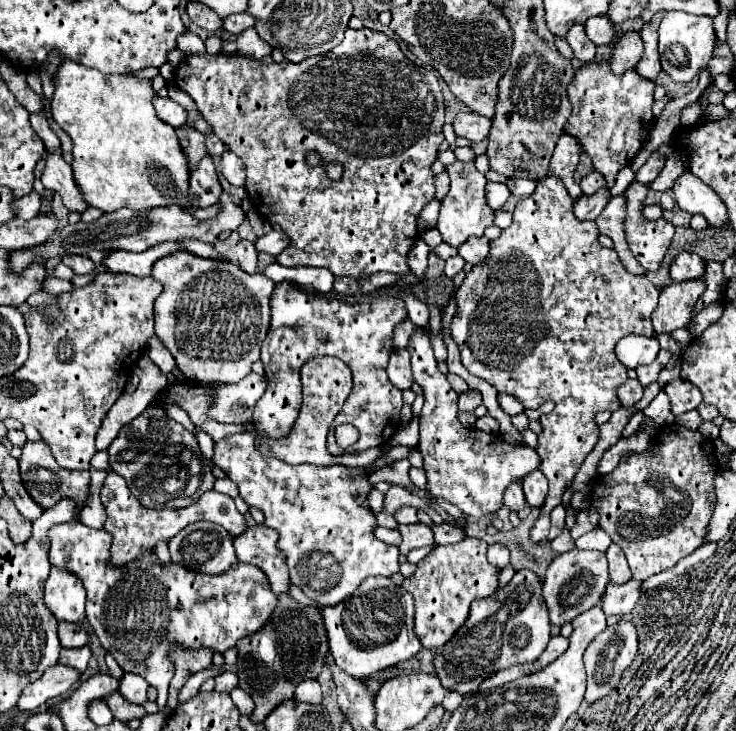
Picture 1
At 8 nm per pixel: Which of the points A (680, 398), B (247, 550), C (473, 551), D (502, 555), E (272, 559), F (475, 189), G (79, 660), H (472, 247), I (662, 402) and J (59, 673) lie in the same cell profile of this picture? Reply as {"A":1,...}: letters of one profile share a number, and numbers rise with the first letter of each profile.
{"A":1,"B":2,"C":3,"D":4,"E":2,"F":5,"G":6,"H":7,"I":8,"J":9}

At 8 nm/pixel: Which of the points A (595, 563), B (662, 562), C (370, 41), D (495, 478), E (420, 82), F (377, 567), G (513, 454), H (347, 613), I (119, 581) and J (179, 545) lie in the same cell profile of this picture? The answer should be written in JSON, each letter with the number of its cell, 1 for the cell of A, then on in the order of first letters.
{"A":1,"B":2,"C":3,"D":4,"E":3,"F":5,"G":4,"H":6,"I":7,"J":8}

